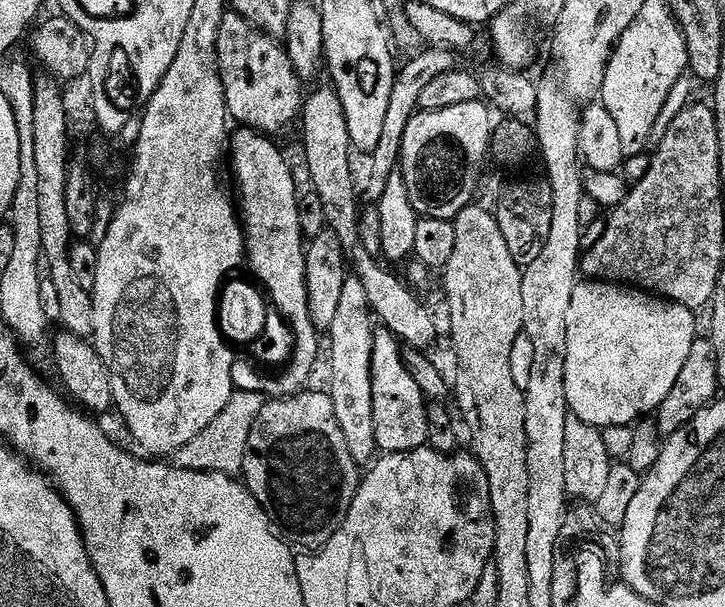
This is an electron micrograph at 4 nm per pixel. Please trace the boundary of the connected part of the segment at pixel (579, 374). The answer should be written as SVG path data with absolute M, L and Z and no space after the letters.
M587 278L577 282L574 286L574 294L570 298L570 314L566 314L566 402L569 413L599 429L624 424L632 426L651 417L662 406L662 402L666 402L670 390L674 390L674 382L678 382L678 374L682 374L682 365L690 354L690 346L694 346L694 342L698 339L696 316L697 313L691 308L677 304L674 300L665 300L662 296L639 288Z

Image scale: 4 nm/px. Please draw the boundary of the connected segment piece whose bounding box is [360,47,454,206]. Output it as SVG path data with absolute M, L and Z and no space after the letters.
M429 47L426 52L416 57L412 62L399 69L396 75L394 90L391 91L389 109L386 110L385 125L382 126L382 139L372 153L372 174L368 178L370 185L361 191L361 201L368 206L378 204L383 191L390 180L390 175L397 171L401 154L402 142L405 138L406 128L410 118L416 115L420 108L421 92L434 82L440 74L451 72L454 61L453 53L444 47Z

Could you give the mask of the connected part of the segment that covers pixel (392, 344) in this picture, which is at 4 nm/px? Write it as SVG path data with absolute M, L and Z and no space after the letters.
M380 326L373 334L372 350L372 421L376 435L376 447L381 453L413 452L416 448L425 447L427 436L427 410L429 405L424 399L418 382L410 378L401 341L393 332Z

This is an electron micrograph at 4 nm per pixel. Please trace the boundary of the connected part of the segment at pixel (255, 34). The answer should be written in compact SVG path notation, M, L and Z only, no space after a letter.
M229 10L224 13L222 18L222 26L216 43L216 61L220 67L220 77L222 78L229 117L237 125L265 134L284 132L295 120L297 123L302 116L306 95L305 85L298 78L287 51L281 45L279 48L272 40L275 39L269 33L260 31L246 18Z

